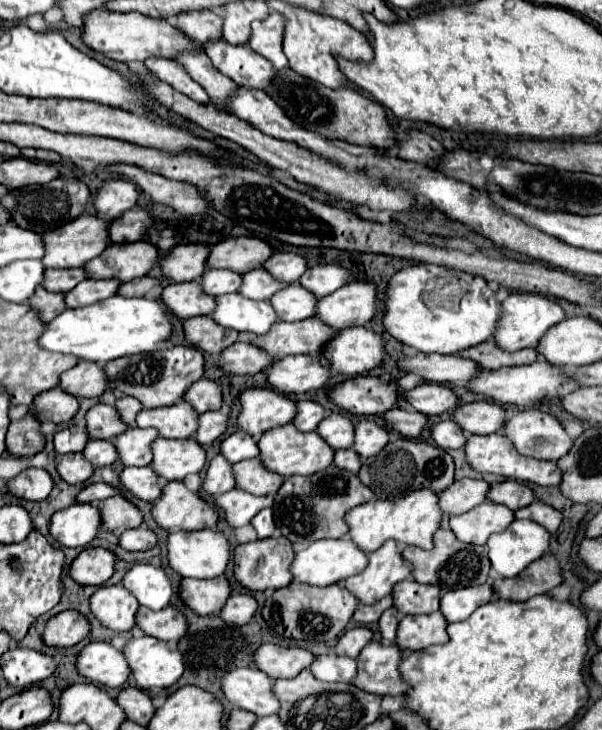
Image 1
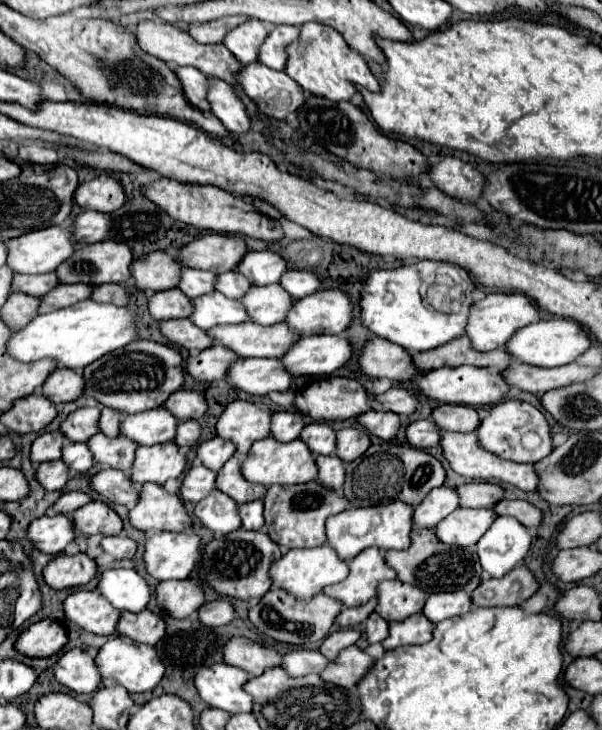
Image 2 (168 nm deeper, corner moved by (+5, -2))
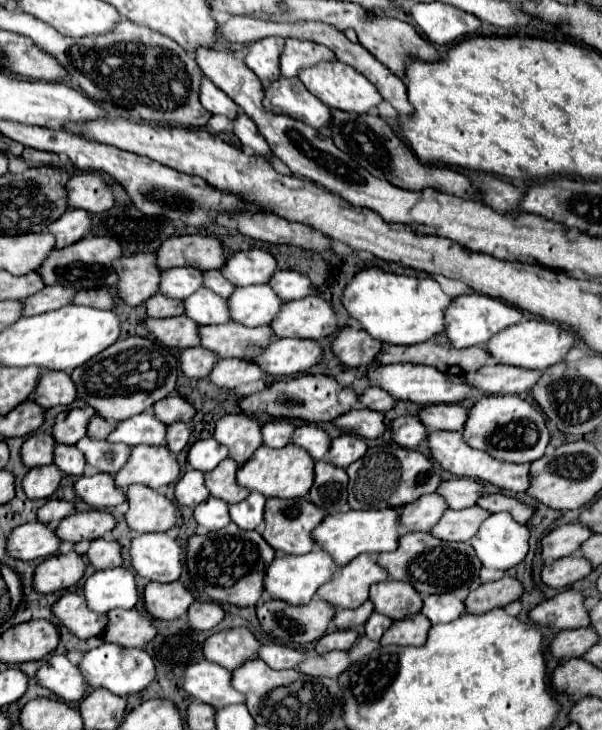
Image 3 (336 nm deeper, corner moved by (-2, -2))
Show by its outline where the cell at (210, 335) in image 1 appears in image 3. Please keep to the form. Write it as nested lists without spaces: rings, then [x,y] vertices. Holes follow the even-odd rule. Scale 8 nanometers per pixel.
[[[186,315],[168,317],[168,319],[146,319],[146,327],[166,347],[184,349],[184,347],[200,345],[198,323],[192,323],[192,319],[188,319]]]

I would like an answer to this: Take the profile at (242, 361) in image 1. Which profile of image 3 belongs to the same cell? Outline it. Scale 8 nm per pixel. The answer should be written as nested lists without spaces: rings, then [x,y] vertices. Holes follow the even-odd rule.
[[[204,347],[184,349],[180,355],[182,371],[186,377],[192,377],[192,379],[208,379],[208,371],[212,371],[216,363],[218,363],[216,355],[212,355],[212,351]]]

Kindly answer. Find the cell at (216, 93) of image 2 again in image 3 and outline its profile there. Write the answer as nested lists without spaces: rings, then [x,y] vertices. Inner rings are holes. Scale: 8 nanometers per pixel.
[[[240,111],[238,117],[234,119],[234,135],[242,141],[244,147],[254,149],[256,155],[262,155],[262,157],[270,155],[270,147],[268,147],[266,139],[260,135],[258,127],[254,125],[254,121],[244,111]]]

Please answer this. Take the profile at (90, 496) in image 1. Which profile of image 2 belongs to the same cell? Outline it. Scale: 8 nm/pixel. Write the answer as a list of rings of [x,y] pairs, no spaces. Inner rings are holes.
[[[71,491],[71,493],[63,493],[57,503],[53,503],[51,507],[51,513],[63,513],[63,515],[69,515],[73,511],[77,511],[79,507],[87,505],[91,501],[89,495],[85,493],[79,493],[79,491]]]

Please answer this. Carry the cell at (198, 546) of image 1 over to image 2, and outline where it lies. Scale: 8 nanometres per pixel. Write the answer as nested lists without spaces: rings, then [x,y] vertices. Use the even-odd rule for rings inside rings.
[[[149,533],[145,539],[143,563],[157,581],[187,579],[199,561],[199,537],[183,533]]]

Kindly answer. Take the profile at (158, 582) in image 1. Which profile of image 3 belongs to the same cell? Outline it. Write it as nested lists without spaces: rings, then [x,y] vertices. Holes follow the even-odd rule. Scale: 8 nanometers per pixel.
[[[126,567],[96,571],[86,579],[82,593],[88,607],[98,613],[108,613],[112,609],[134,609],[140,599],[136,577]]]

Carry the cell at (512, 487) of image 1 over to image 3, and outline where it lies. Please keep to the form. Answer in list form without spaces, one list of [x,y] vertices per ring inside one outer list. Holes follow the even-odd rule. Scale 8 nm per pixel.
[[[450,479],[442,481],[438,487],[438,493],[446,499],[450,509],[466,509],[478,503],[480,497],[486,495],[484,487],[478,481],[472,479]]]

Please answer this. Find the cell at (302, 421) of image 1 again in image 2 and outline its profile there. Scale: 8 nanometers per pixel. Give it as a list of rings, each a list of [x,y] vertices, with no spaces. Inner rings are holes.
[[[277,411],[271,417],[271,437],[277,441],[293,441],[299,437],[305,419],[297,411]]]

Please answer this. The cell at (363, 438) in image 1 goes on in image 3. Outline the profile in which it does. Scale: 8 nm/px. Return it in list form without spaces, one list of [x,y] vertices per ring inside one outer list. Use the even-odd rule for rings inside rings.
[[[340,435],[332,441],[328,459],[330,459],[332,465],[338,465],[338,467],[346,469],[350,463],[358,461],[366,453],[366,449],[368,449],[368,445],[362,437],[358,437],[358,435]]]

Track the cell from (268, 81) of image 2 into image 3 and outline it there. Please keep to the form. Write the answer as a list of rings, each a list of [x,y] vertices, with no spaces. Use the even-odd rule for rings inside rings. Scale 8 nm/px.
[[[282,77],[264,85],[264,107],[278,115],[290,115],[314,129],[330,123],[330,109],[320,103],[298,77]]]

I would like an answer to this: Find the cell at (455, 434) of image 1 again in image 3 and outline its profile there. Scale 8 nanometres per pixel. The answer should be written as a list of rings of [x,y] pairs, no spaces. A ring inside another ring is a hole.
[[[398,417],[392,423],[394,441],[402,447],[408,447],[408,449],[414,449],[414,447],[426,443],[428,433],[430,431],[420,423],[418,417]]]

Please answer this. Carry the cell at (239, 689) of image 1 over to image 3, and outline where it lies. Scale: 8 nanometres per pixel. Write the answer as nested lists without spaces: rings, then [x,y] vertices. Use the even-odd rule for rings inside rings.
[[[200,661],[188,665],[182,687],[196,701],[208,703],[212,707],[244,703],[244,695],[240,695],[240,691],[232,687],[232,671],[212,661]]]

